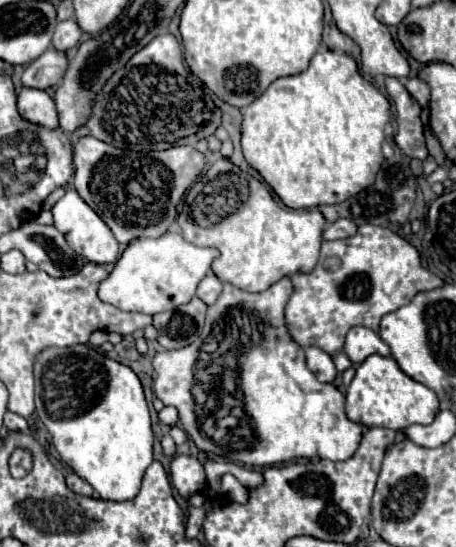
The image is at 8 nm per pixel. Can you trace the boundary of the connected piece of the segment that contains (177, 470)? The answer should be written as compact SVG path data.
M176 453L170 459L170 483L180 493L180 497L188 499L194 493L202 493L208 489L206 475L202 473L202 465L192 455L180 455Z

